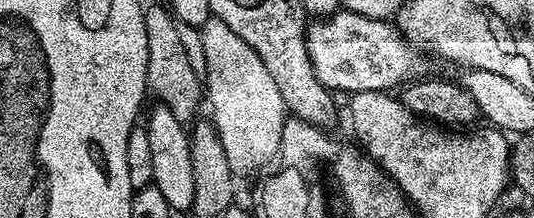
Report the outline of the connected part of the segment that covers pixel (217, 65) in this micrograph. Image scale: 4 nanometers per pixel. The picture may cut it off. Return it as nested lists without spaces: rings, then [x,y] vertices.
[[[211,16],[204,26],[199,30],[199,36],[201,36],[201,50],[205,58],[205,68],[207,72],[207,78],[205,74],[205,96],[207,102],[211,104],[211,110],[213,116],[211,116],[212,123],[217,129],[217,134],[225,148],[225,154],[227,154],[227,160],[229,160],[229,166],[231,166],[233,172],[238,177],[245,176],[247,174],[253,174],[263,169],[272,159],[273,161],[278,157],[281,149],[283,126],[287,119],[287,109],[281,93],[279,93],[279,86],[275,83],[275,78],[271,76],[270,70],[264,65],[263,60],[259,58],[259,54],[247,45],[247,42],[243,41],[243,38],[239,38],[237,34],[222,19]]]

